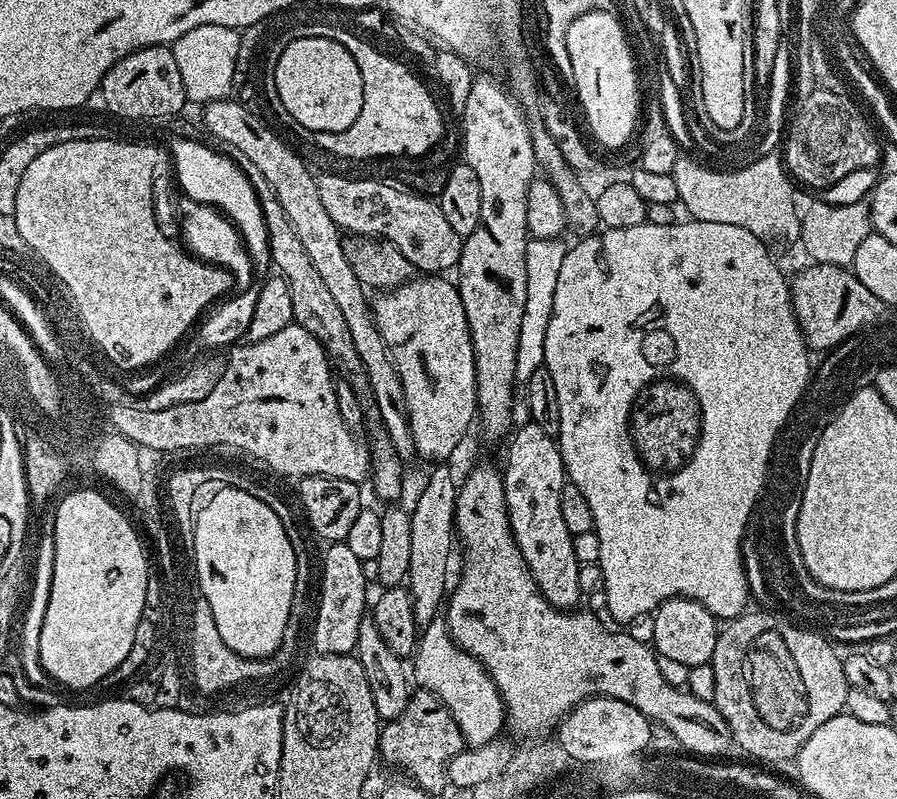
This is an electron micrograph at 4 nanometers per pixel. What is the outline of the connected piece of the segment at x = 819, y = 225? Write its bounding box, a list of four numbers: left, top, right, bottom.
[792,190,871,267]

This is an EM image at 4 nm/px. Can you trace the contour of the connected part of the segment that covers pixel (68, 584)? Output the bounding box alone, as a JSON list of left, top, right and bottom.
[40,494,150,689]

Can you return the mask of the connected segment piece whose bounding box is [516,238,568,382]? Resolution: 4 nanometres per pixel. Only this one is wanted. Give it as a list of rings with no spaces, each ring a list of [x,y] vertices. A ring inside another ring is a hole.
[[[563,239],[533,240],[526,246],[526,310],[522,310],[522,330],[518,330],[518,354],[516,355],[516,379],[527,382],[532,374],[544,367],[546,354],[546,326],[550,326],[550,314],[554,314],[554,290],[558,286],[558,273],[562,271],[562,258],[568,248]]]

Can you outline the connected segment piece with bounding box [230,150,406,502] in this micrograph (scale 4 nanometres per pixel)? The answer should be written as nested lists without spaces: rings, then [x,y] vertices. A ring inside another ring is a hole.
[[[231,150],[230,157],[244,172],[254,188],[258,202],[261,204],[262,214],[265,218],[266,234],[269,238],[269,254],[271,263],[278,269],[279,275],[283,276],[286,285],[290,288],[291,301],[293,303],[293,321],[301,324],[318,342],[324,347],[324,353],[328,355],[328,362],[332,365],[335,375],[339,379],[350,382],[350,388],[354,394],[360,396],[360,409],[364,415],[363,431],[368,432],[368,449],[370,460],[370,481],[372,488],[381,496],[384,502],[396,502],[404,492],[404,468],[405,461],[400,459],[398,450],[394,448],[394,442],[390,440],[390,434],[382,420],[382,414],[378,410],[378,402],[374,402],[372,397],[372,387],[370,378],[366,374],[366,366],[362,366],[362,358],[358,358],[358,349],[354,347],[354,337],[350,335],[350,326],[346,326],[346,318],[342,318],[342,310],[338,310],[338,302],[330,295],[330,290],[322,283],[322,278],[318,275],[318,270],[307,256],[306,250],[302,246],[302,241],[298,239],[298,234],[286,218],[286,210],[282,210],[282,202],[278,202],[278,194],[274,194],[274,186],[270,186],[270,181],[264,177],[242,154],[242,150]]]

